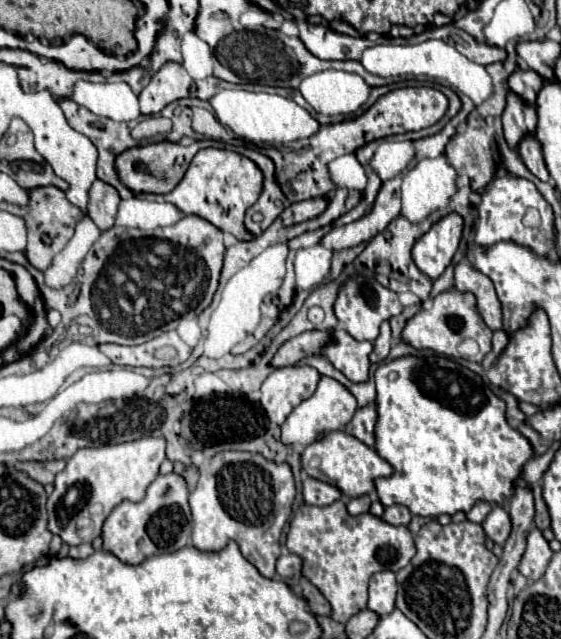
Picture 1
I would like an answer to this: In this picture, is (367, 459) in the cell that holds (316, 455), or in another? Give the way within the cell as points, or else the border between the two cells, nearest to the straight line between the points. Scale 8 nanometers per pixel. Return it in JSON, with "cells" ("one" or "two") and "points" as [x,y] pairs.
{"cells":"one","points":[[347,450]]}

